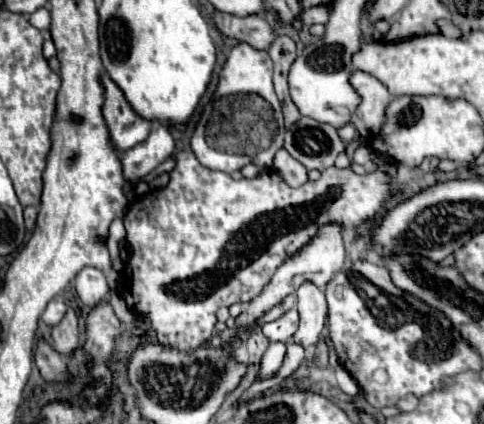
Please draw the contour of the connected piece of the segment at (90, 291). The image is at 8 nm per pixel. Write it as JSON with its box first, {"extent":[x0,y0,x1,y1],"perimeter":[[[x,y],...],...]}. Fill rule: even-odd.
{"extent":[74,267,110,307],"perimeter":[[[84,267],[74,281],[74,289],[80,297],[80,301],[86,307],[96,307],[100,301],[108,299],[110,287],[106,283],[106,277],[100,269],[96,267]]]}

